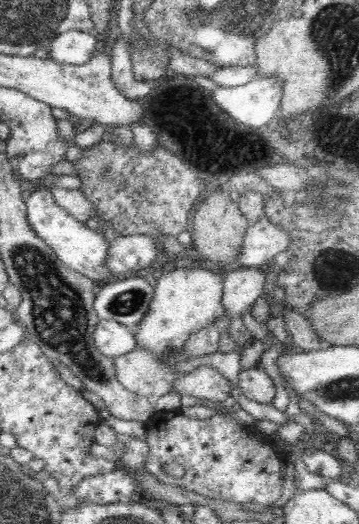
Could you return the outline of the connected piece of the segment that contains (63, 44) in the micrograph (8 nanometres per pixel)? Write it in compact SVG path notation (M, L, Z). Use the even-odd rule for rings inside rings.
M66 31L50 45L50 60L64 65L84 66L98 49L99 43L89 31Z

